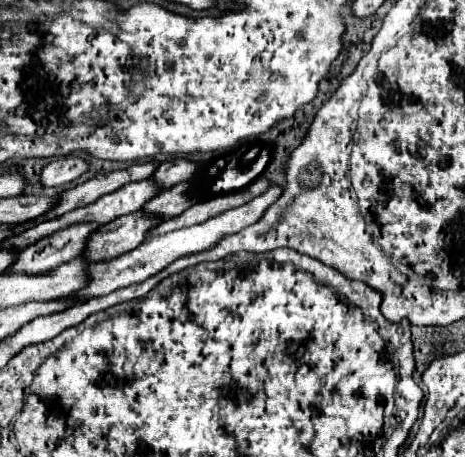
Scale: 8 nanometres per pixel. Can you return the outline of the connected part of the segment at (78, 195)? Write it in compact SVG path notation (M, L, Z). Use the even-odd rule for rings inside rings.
M145 162L145 164L133 164L125 170L117 170L117 172L111 172L111 174L99 174L75 188L69 188L69 190L63 190L59 196L61 196L61 204L57 204L57 208L53 208L53 212L45 212L45 216L39 216L37 220L29 220L29 222L23 222L17 226L19 232L35 226L37 222L43 222L43 220L53 220L55 216L61 216L69 210L75 210L75 208L81 208L81 206L87 206L95 200L99 200L101 196L105 194L111 194L119 188L123 188L125 184L129 182L137 182L137 180L145 180L149 174L153 174L157 168L157 162Z

